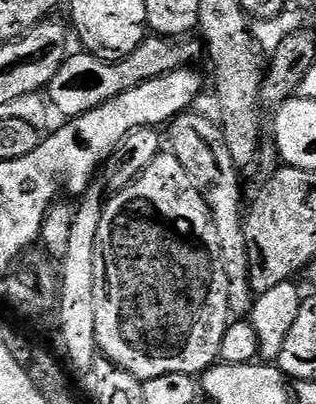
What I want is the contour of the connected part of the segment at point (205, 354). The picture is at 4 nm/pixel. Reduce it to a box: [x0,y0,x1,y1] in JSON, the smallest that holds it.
[95,154,231,382]

